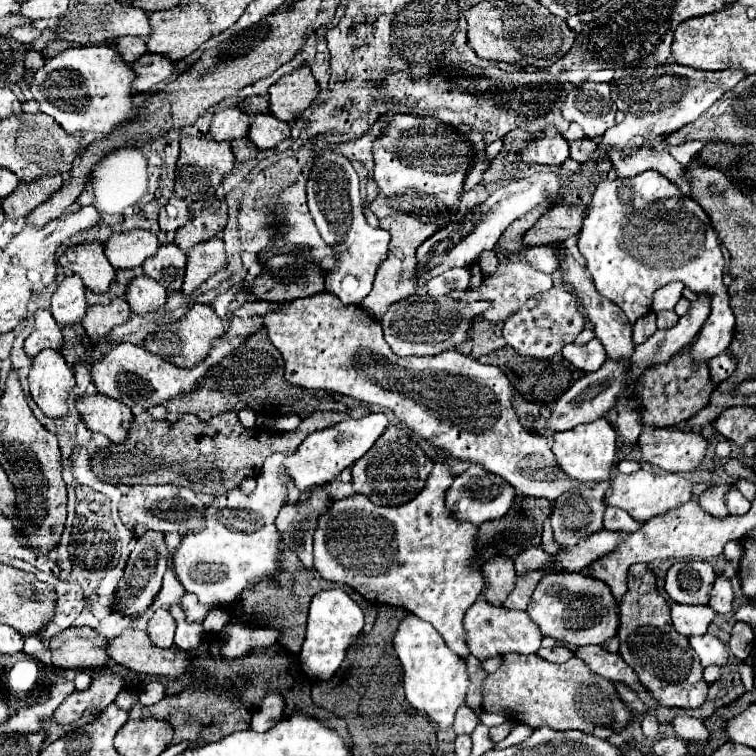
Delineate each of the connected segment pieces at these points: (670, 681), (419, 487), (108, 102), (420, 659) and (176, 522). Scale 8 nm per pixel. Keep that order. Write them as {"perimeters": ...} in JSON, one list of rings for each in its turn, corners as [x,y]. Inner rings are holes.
{"perimeters":[[[[637,563],[629,569],[627,585],[629,585],[629,589],[619,603],[619,609],[621,609],[619,611],[619,639],[621,639],[619,653],[621,653],[621,657],[625,659],[625,663],[629,667],[635,669],[641,683],[649,691],[653,691],[653,695],[661,701],[661,705],[665,705],[665,707],[685,707],[685,709],[701,707],[707,699],[707,683],[703,679],[703,665],[701,665],[697,653],[691,649],[689,639],[679,635],[673,629],[669,603],[661,595],[661,591],[657,589],[657,575],[653,573],[653,569],[649,569],[647,563]]],[[[391,425],[375,441],[375,445],[369,449],[369,453],[365,453],[365,457],[361,457],[361,461],[353,463],[351,483],[353,483],[355,493],[367,495],[373,503],[395,507],[395,505],[409,503],[423,491],[431,469],[433,469],[431,459],[427,459],[425,453],[417,447],[411,433]]],[[[89,45],[89,47],[69,47],[63,53],[47,59],[47,63],[35,73],[31,81],[33,99],[39,101],[39,109],[45,115],[51,115],[69,135],[81,131],[93,131],[109,135],[115,127],[123,125],[133,117],[133,67],[123,61],[121,53],[109,45]]],[[[407,615],[393,639],[395,651],[399,655],[399,661],[403,665],[405,673],[405,697],[407,701],[423,715],[427,715],[431,721],[439,725],[439,731],[445,731],[453,725],[457,709],[465,703],[467,689],[471,685],[467,675],[465,659],[457,657],[443,641],[443,637],[433,629],[433,625],[427,625],[427,621],[419,619],[417,615]]],[[[135,485],[131,487],[129,493],[121,497],[119,503],[121,521],[133,531],[135,537],[141,537],[149,529],[163,533],[179,533],[179,535],[185,535],[189,531],[201,531],[205,529],[205,519],[203,519],[205,509],[207,505],[199,499],[197,493],[175,485]]]]}

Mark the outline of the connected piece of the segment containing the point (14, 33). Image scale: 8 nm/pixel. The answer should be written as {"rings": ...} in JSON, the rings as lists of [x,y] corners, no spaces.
{"rings":[[[23,25],[23,27],[11,29],[11,37],[15,41],[19,41],[19,43],[25,43],[25,45],[27,43],[33,43],[39,35],[41,35],[41,31],[37,27],[33,27],[33,25]]]}

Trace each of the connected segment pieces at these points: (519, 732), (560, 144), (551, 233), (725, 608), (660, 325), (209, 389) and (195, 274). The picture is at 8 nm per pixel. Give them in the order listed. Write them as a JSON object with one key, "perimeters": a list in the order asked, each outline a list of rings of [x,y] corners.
{"perimeters":[[[[515,725],[515,729],[509,733],[509,737],[507,739],[503,739],[501,743],[497,743],[497,747],[495,749],[505,749],[505,747],[511,747],[511,745],[517,745],[517,743],[523,743],[529,735],[533,733],[533,729],[531,727],[527,727],[527,725]]],[[[549,123],[543,129],[543,137],[531,139],[527,145],[523,145],[517,153],[523,163],[527,165],[561,165],[569,157],[569,143],[559,133],[557,125]]],[[[551,207],[541,219],[537,219],[535,227],[523,235],[523,243],[547,245],[547,241],[561,241],[577,235],[581,227],[581,217],[585,217],[585,211],[581,207]]],[[[719,577],[715,581],[715,587],[711,589],[711,599],[709,599],[709,607],[715,609],[717,613],[731,613],[733,601],[733,589],[731,589],[731,581],[725,577]]],[[[659,311],[657,313],[657,329],[667,329],[677,323],[677,313],[675,311]]],[[[259,329],[259,333],[251,335],[237,351],[227,355],[223,361],[213,365],[209,373],[199,381],[197,391],[185,397],[177,397],[177,401],[165,403],[169,417],[167,421],[173,423],[181,419],[185,413],[197,415],[201,421],[209,421],[215,415],[241,409],[251,409],[263,417],[283,417],[287,413],[297,413],[303,419],[309,417],[313,411],[347,411],[347,405],[337,403],[333,395],[327,391],[309,391],[305,387],[289,385],[283,377],[283,357],[275,349],[275,345],[267,337],[267,329]]],[[[219,237],[197,245],[193,253],[187,253],[187,273],[181,291],[189,297],[201,283],[205,283],[211,275],[215,275],[225,267],[227,267],[227,257],[223,241]]]]}

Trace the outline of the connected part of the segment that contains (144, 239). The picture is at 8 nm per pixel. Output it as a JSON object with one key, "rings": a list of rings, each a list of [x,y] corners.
{"rings":[[[133,229],[127,233],[113,233],[105,243],[105,255],[115,269],[141,267],[147,257],[159,251],[159,239],[151,231]]]}

